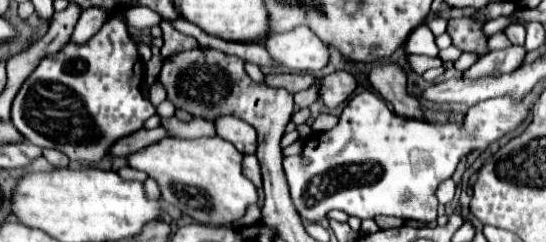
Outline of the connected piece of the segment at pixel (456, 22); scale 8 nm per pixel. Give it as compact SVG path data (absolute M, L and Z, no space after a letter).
M472 17L450 19L448 35L452 37L452 45L464 53L474 53L478 57L488 53L488 35L482 31L484 21L476 21Z

